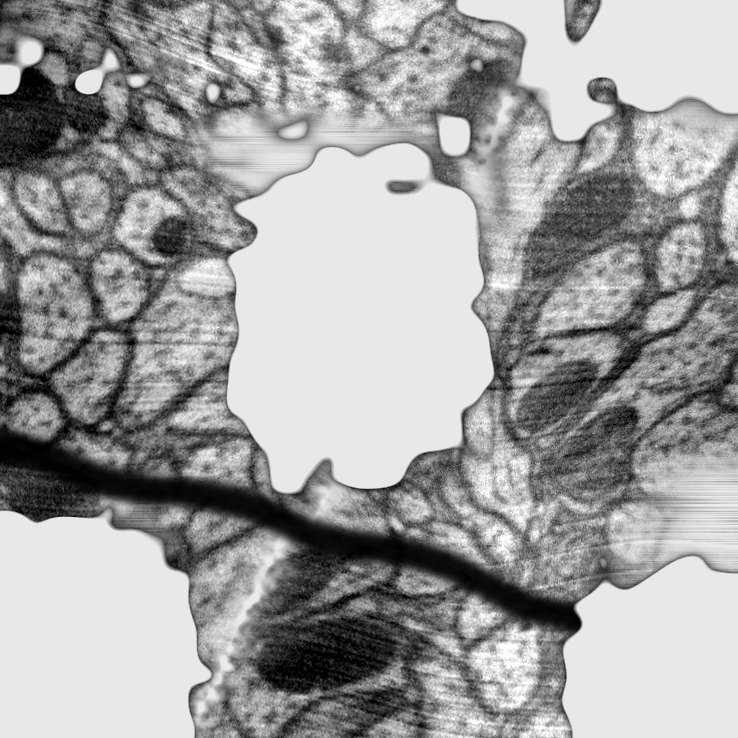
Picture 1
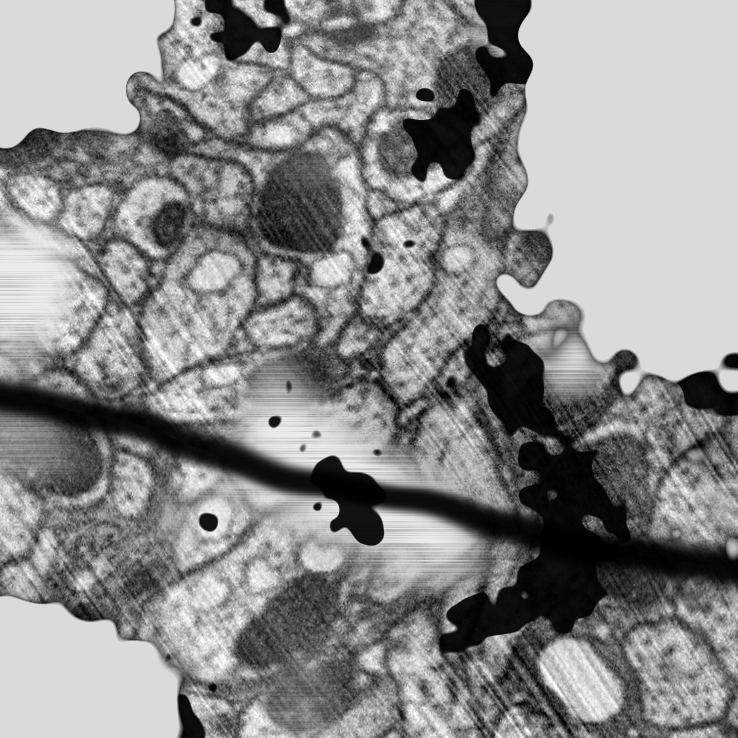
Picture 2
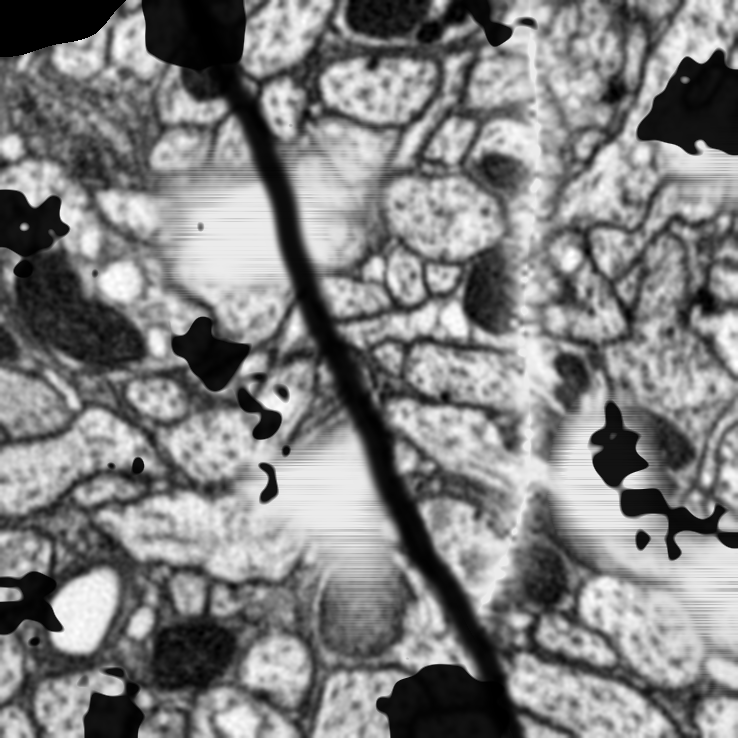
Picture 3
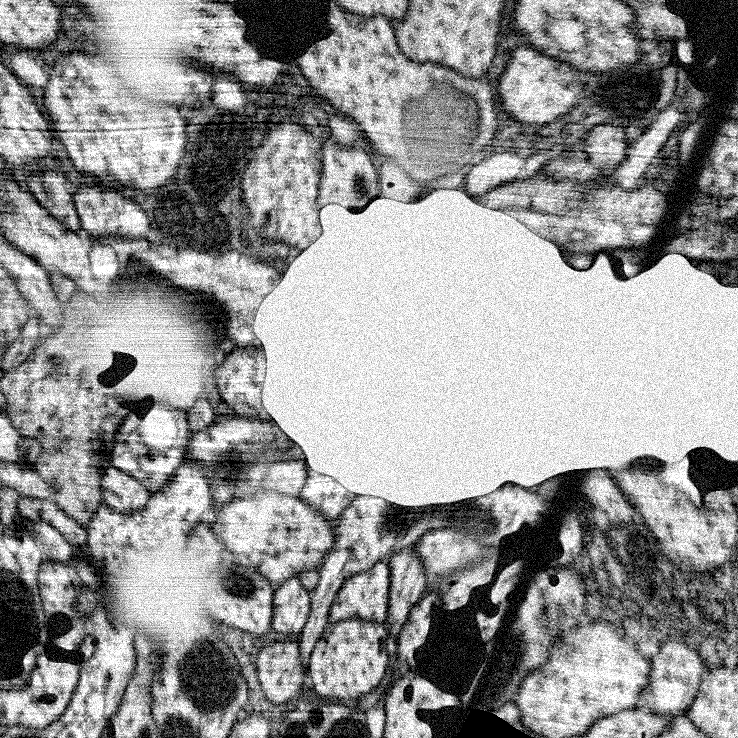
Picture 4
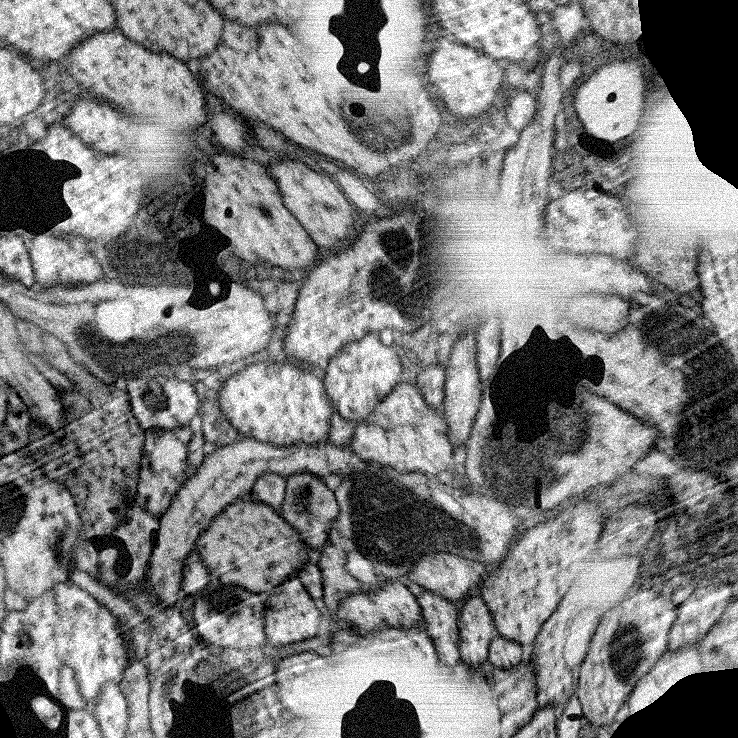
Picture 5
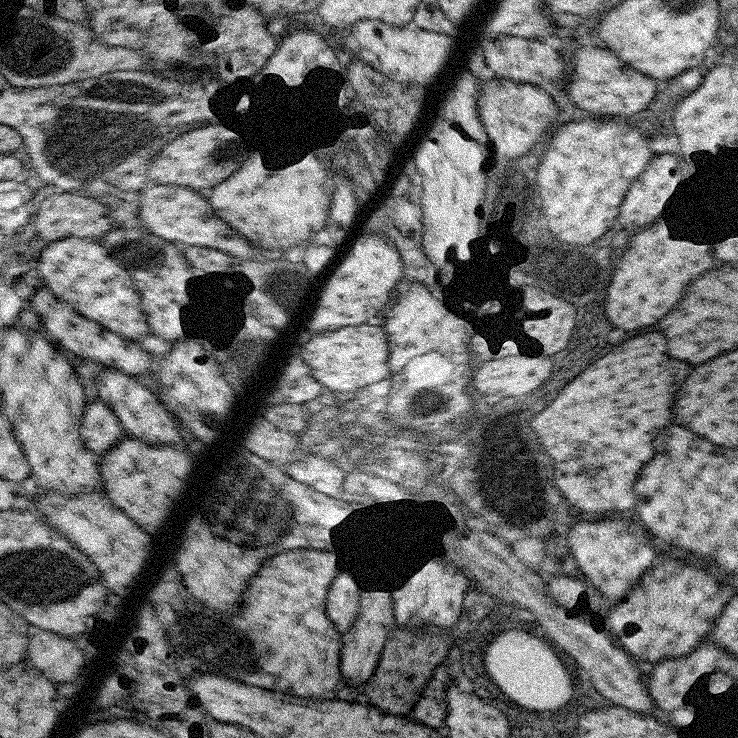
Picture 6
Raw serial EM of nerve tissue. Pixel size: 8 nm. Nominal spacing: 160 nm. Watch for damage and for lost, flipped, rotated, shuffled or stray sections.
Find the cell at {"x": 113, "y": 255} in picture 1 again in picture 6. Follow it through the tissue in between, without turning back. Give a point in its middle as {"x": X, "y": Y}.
{"x": 175, "y": 214}

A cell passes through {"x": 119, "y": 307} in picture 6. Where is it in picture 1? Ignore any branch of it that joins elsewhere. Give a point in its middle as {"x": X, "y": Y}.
{"x": 55, "y": 314}

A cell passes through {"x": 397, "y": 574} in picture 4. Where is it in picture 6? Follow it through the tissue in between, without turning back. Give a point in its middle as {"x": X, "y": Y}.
{"x": 71, "y": 329}

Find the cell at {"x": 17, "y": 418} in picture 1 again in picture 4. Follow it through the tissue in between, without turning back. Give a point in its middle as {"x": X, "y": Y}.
{"x": 422, "y": 630}

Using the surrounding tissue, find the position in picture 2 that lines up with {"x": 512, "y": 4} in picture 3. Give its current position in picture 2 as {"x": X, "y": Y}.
{"x": 2, "y": 196}

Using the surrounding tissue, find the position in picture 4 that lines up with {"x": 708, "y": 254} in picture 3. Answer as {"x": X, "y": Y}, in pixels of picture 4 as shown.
{"x": 24, "y": 488}

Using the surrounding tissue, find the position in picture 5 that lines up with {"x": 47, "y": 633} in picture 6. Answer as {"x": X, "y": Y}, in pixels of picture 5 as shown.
{"x": 685, "y": 615}

